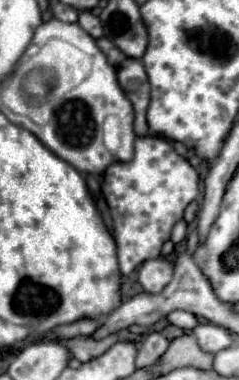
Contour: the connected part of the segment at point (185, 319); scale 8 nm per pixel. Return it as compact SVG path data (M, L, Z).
M173 311L173 313L167 315L167 319L169 319L171 325L177 325L185 331L191 331L199 325L199 319L193 313L187 313L187 311Z

